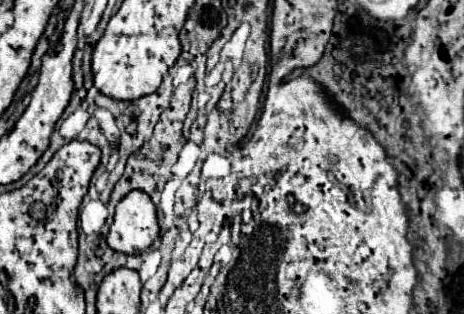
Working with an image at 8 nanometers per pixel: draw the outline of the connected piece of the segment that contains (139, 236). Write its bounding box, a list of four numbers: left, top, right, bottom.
[108,190,160,254]

